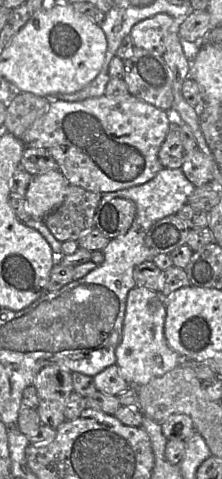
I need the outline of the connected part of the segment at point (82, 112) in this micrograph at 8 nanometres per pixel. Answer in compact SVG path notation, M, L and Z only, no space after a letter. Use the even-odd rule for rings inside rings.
M130 93L82 101L53 98L49 102L47 113L19 139L26 147L48 150L70 185L92 192L113 192L144 184L164 168L158 152L170 127L165 110Z

